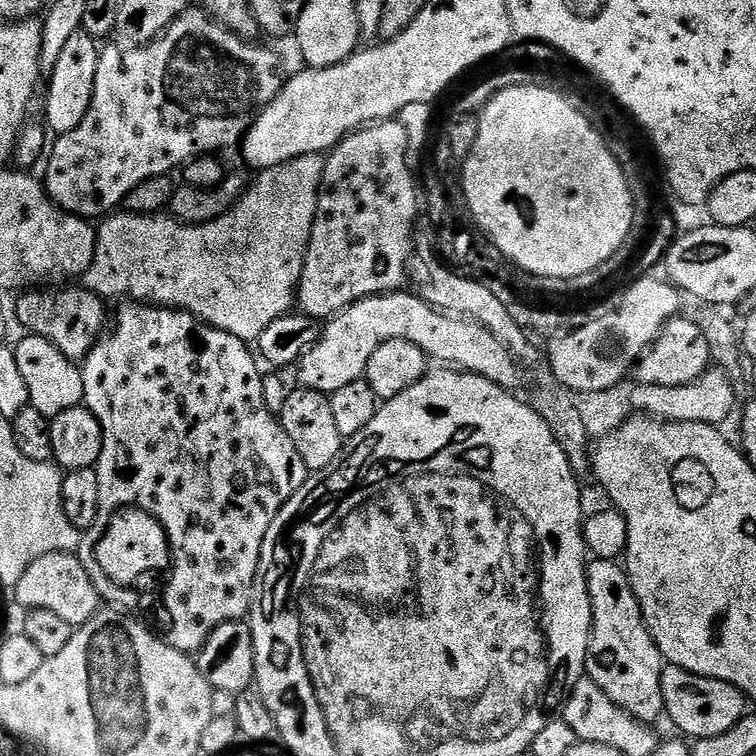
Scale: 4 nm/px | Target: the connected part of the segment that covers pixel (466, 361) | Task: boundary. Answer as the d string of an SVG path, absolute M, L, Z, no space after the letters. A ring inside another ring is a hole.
M408 291L383 292L380 296L359 300L339 316L327 321L318 343L298 361L295 371L300 379L299 387L331 394L350 386L350 382L365 379L370 358L374 358L378 346L391 340L410 342L418 346L429 361L441 360L441 365L461 372L473 372L494 382L499 388L516 390L524 376L526 380L526 372L520 361L512 355L507 344L486 330L486 326L456 314L441 312L423 296Z

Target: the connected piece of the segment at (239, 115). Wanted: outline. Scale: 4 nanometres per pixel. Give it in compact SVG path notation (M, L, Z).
M193 6L186 9L177 20L171 24L155 40L137 43L135 46L124 46L128 48L119 48L118 45L112 44L109 48L106 46L100 48L100 57L98 58L98 74L94 78L94 94L90 102L90 110L86 110L86 118L74 126L74 130L61 132L51 141L50 151L47 153L48 169L42 175L44 189L48 191L49 198L54 201L56 207L65 211L73 212L75 216L93 218L92 216L107 217L115 213L123 205L124 199L146 178L158 178L175 173L181 166L188 163L189 160L201 154L219 153L219 148L232 148L241 143L252 124L260 116L260 113L274 102L274 98L280 89L284 86L286 79L285 73L280 73L280 60L268 48L259 48L256 42L251 39L234 34L226 25L220 24L209 14L203 7Z

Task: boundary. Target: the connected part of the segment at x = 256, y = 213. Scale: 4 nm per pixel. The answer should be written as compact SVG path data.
M317 154L263 169L236 201L235 208L209 224L181 224L168 214L140 216L127 210L109 215L96 233L94 262L82 277L83 287L101 298L124 296L120 298L180 308L218 330L226 330L226 334L234 334L234 338L259 341L266 326L289 315L297 303L304 255L308 253L316 201L324 180L324 161L325 157Z

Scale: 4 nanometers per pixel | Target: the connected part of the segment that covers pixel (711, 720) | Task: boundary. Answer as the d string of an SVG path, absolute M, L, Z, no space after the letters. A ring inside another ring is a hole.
M668 664L662 670L662 698L667 719L672 719L688 738L701 740L726 734L749 711L750 704L743 692L730 682L718 678L706 678L690 670L682 670L677 664Z

